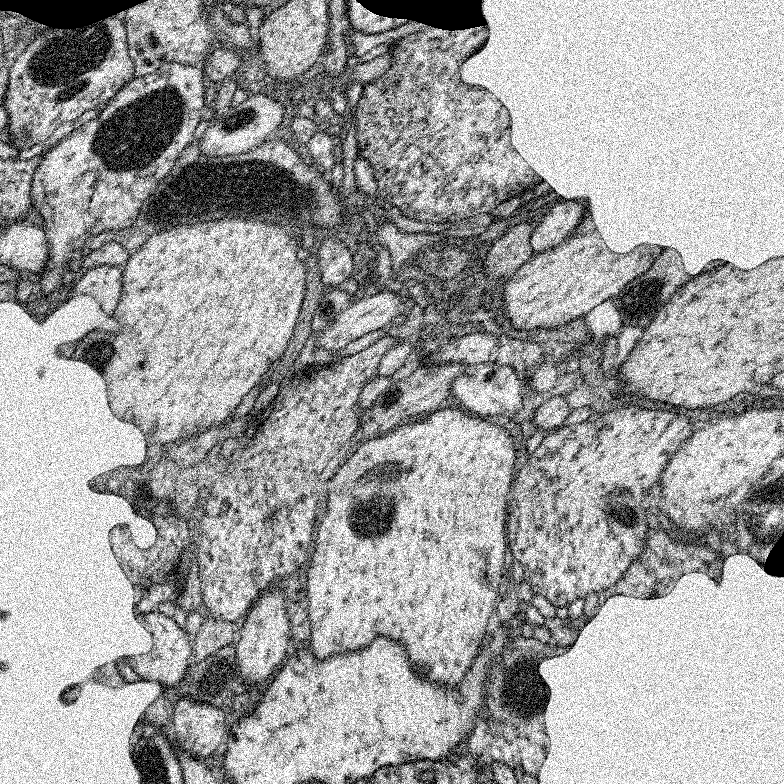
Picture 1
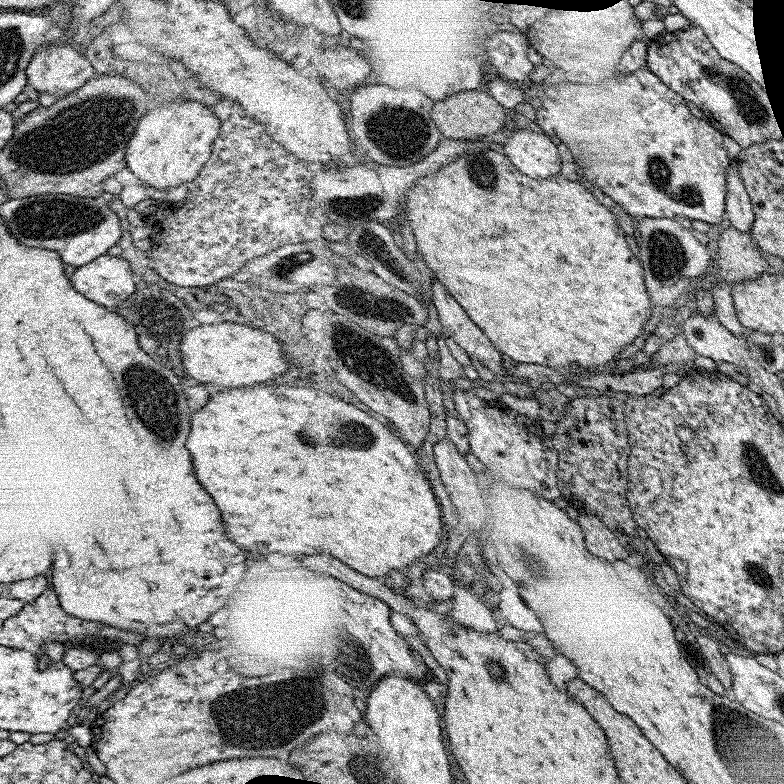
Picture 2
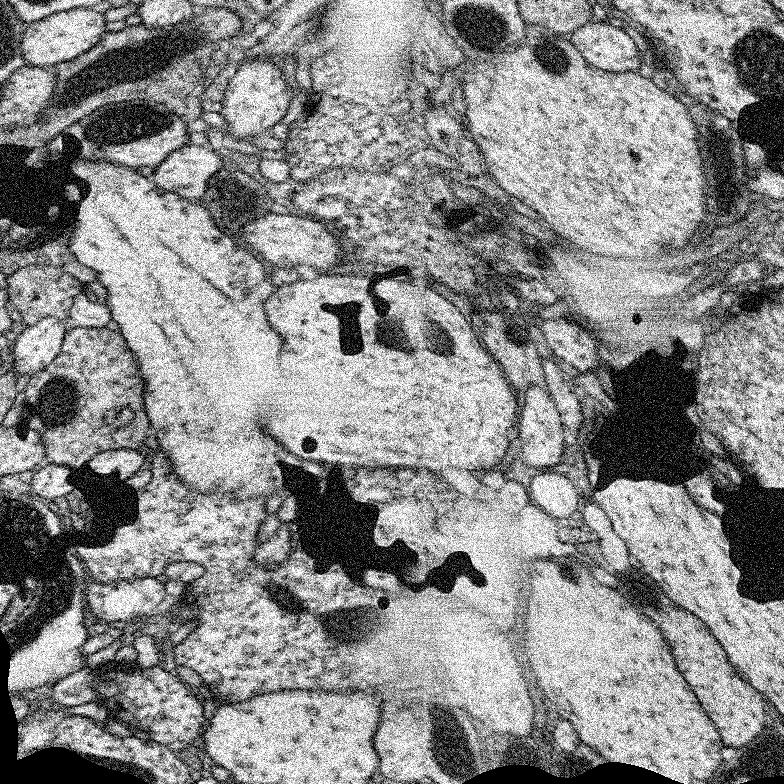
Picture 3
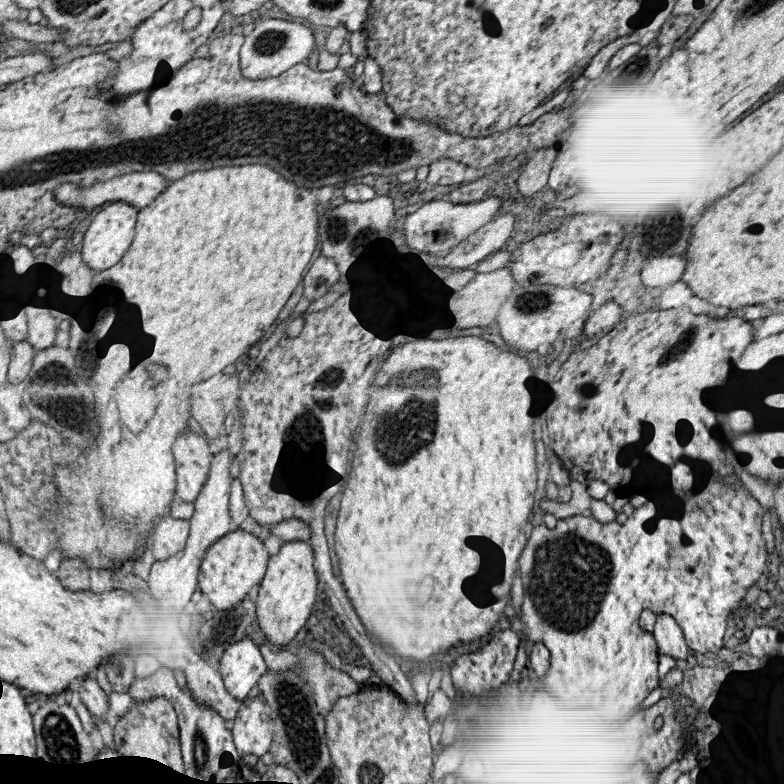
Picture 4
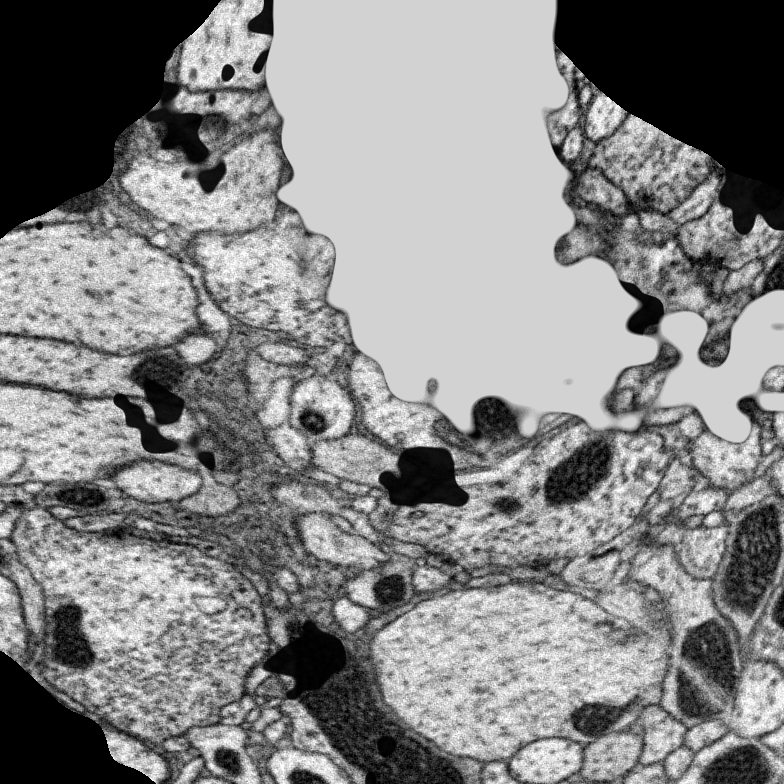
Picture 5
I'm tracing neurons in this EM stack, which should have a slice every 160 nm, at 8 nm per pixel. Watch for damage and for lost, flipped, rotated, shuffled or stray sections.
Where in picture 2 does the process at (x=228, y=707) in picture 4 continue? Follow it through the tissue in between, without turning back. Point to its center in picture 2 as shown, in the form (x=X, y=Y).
(x=59, y=69)

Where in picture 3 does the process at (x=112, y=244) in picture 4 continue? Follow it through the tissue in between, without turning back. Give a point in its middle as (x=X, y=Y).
(x=609, y=48)

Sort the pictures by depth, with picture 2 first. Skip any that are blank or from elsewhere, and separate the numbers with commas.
2, 3, 1, 5, 4

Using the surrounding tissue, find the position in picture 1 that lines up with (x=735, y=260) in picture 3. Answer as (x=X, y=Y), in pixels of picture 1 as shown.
(x=322, y=170)

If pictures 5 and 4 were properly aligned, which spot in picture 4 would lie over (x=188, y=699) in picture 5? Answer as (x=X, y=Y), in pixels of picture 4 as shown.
(x=408, y=7)

